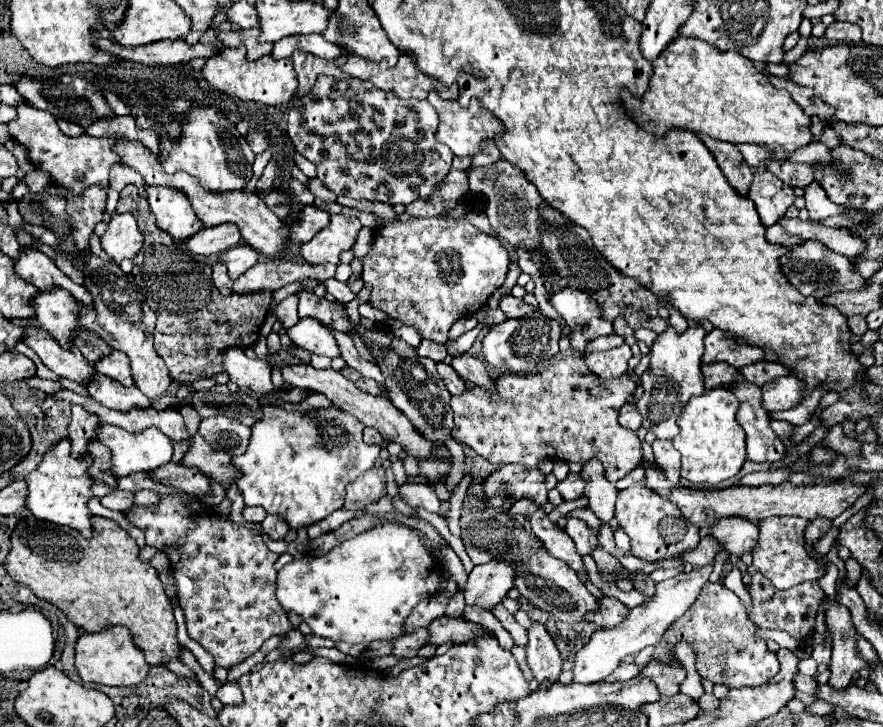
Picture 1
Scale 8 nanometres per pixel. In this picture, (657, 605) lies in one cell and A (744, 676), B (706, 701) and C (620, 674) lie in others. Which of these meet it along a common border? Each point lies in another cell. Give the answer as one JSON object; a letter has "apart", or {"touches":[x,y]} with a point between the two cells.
{"A":{"touches":[685,611]},"B":"apart","C":{"touches":[614,670]}}

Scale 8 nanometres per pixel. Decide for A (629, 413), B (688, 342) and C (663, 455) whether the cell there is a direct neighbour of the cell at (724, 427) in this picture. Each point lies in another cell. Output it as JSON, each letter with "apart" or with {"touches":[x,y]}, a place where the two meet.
{"A":"apart","B":{"touches":[682,413]},"C":{"touches":[680,457]}}

